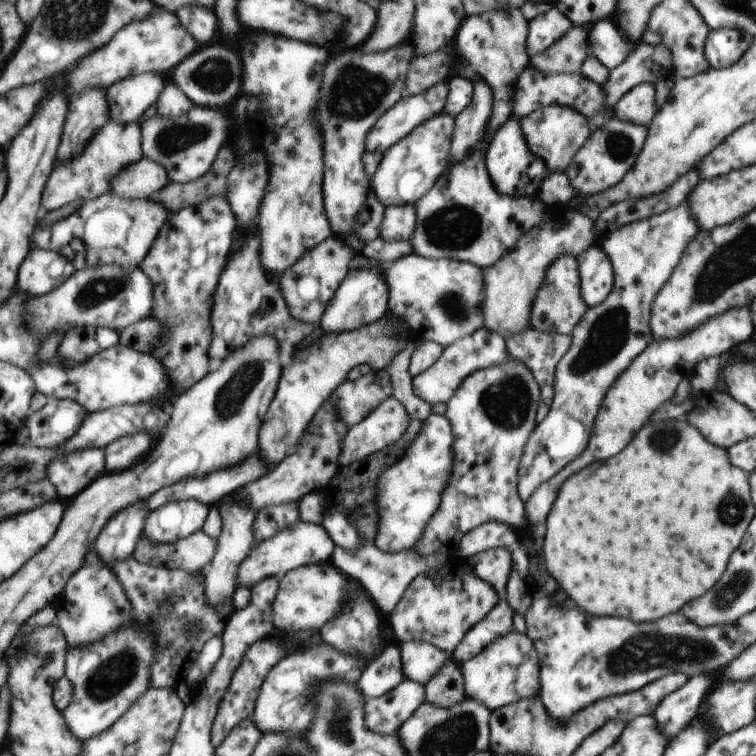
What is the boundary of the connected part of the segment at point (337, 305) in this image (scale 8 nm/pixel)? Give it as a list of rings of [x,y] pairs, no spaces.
[[[378,267],[351,269],[335,289],[319,317],[317,328],[323,333],[343,333],[369,325],[388,313],[388,287]]]

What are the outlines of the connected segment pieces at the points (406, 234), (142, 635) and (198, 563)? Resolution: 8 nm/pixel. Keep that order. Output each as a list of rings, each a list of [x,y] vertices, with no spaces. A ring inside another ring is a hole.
[[[414,205],[385,207],[379,237],[389,241],[408,241],[416,226],[417,210]]]
[[[127,628],[111,633],[85,649],[68,649],[66,677],[73,681],[75,689],[73,700],[63,713],[73,736],[84,742],[104,733],[151,688],[150,674],[156,646],[156,636],[155,640],[149,638],[148,631]]]
[[[204,529],[193,533],[187,538],[178,540],[176,543],[153,544],[148,538],[142,536],[137,543],[134,558],[146,565],[165,567],[171,569],[181,569],[193,571],[196,573],[203,572],[213,559],[218,547],[218,540],[209,536]]]

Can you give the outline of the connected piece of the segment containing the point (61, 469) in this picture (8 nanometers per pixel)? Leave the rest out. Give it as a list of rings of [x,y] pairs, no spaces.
[[[92,448],[71,456],[63,454],[52,464],[53,470],[49,470],[48,478],[57,486],[59,496],[75,498],[105,472],[105,451]]]

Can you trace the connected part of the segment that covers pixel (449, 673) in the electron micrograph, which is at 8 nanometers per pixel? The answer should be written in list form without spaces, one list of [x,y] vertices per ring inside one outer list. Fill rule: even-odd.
[[[449,660],[423,686],[424,700],[438,707],[449,708],[465,696],[459,664],[456,664],[453,660]]]

